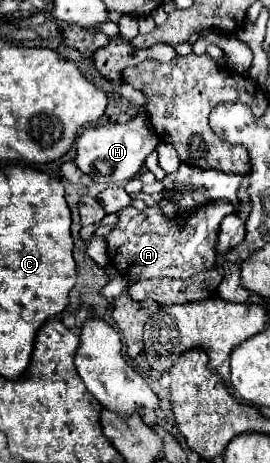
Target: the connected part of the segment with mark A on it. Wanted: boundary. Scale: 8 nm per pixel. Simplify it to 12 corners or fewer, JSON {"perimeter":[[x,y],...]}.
{"perimeter":[[134,193],[106,237],[130,281],[216,265],[220,199],[186,219]]}

